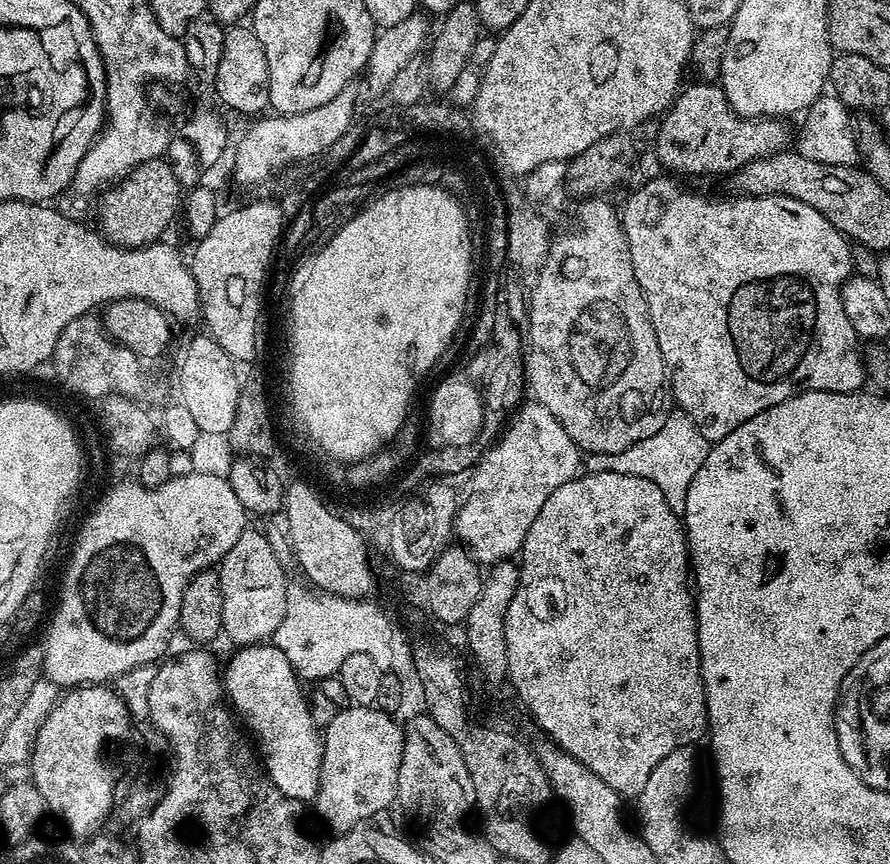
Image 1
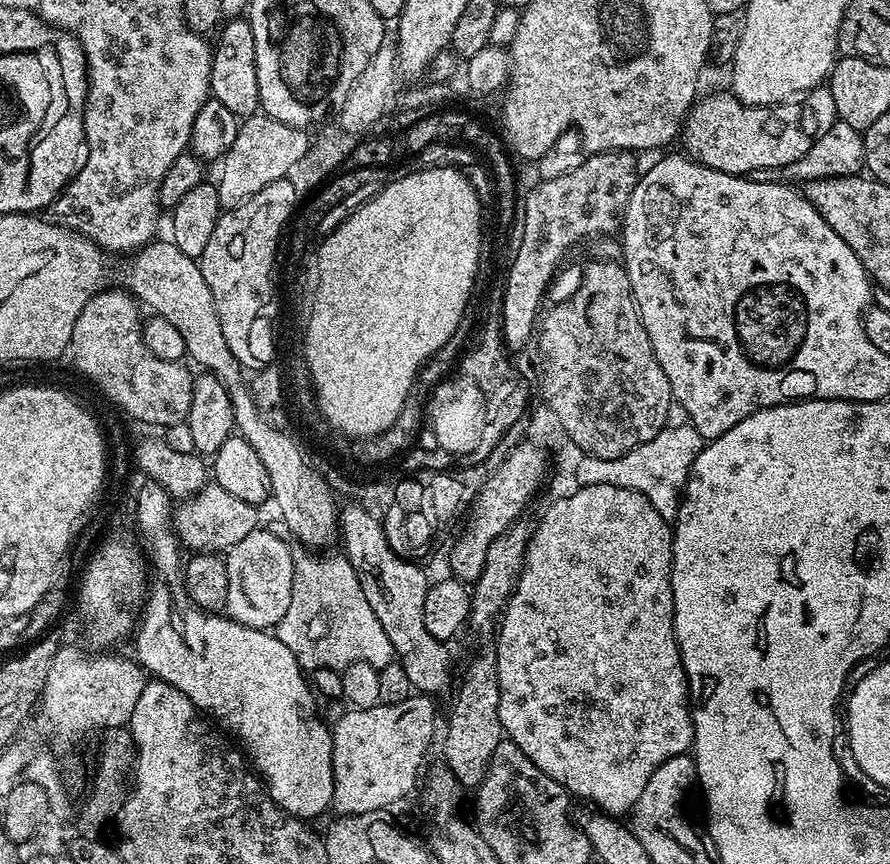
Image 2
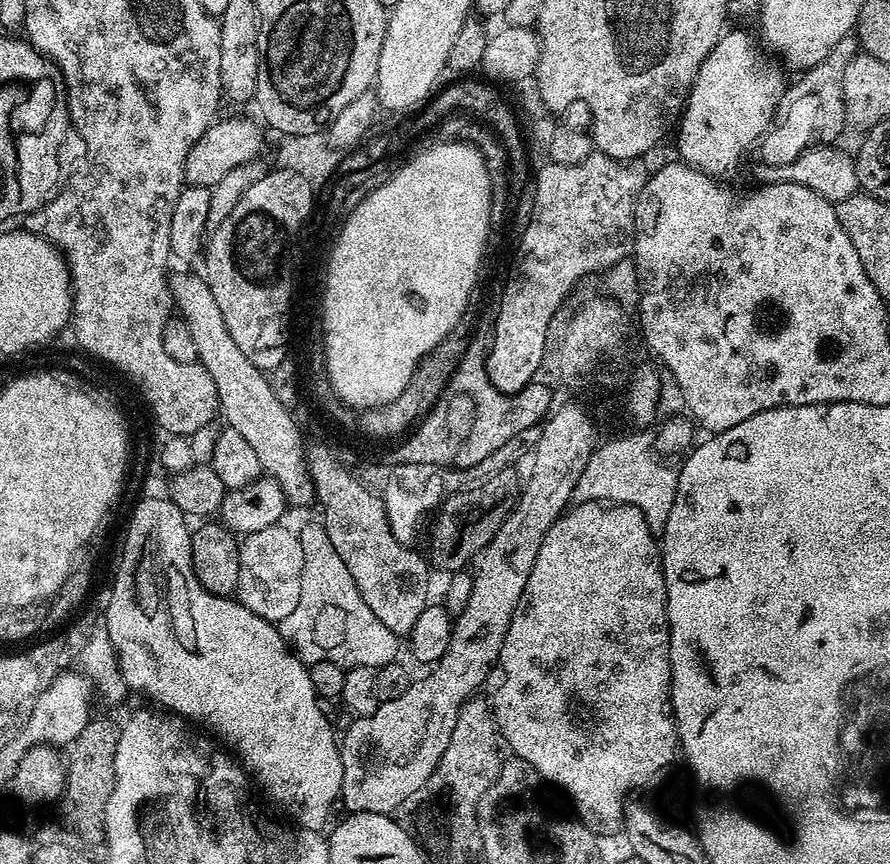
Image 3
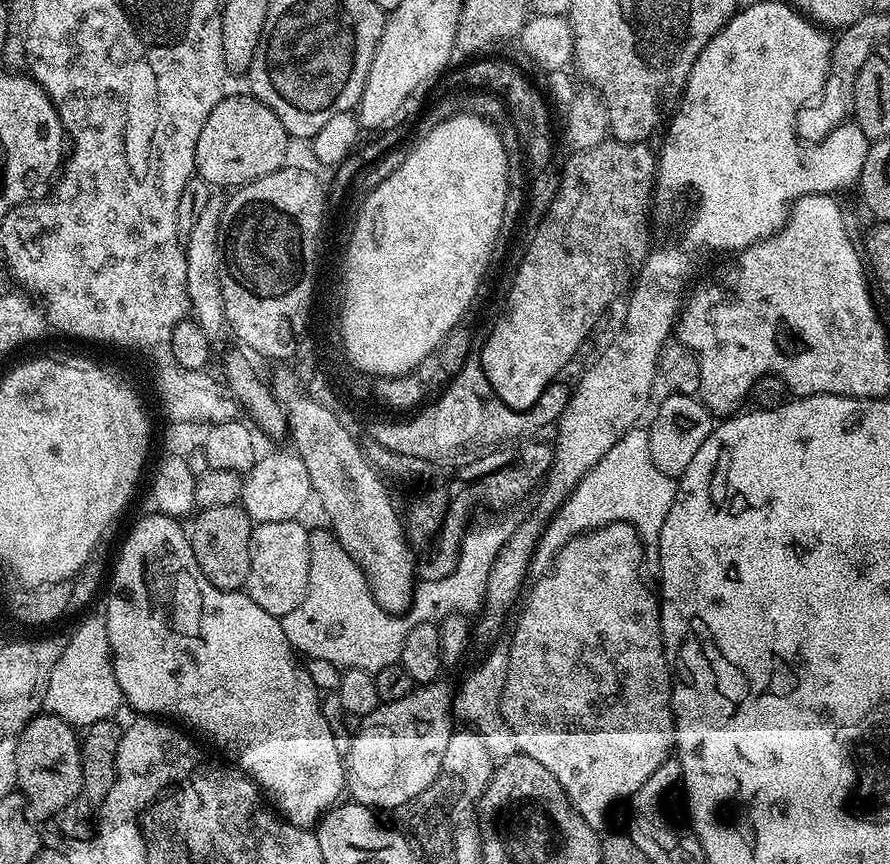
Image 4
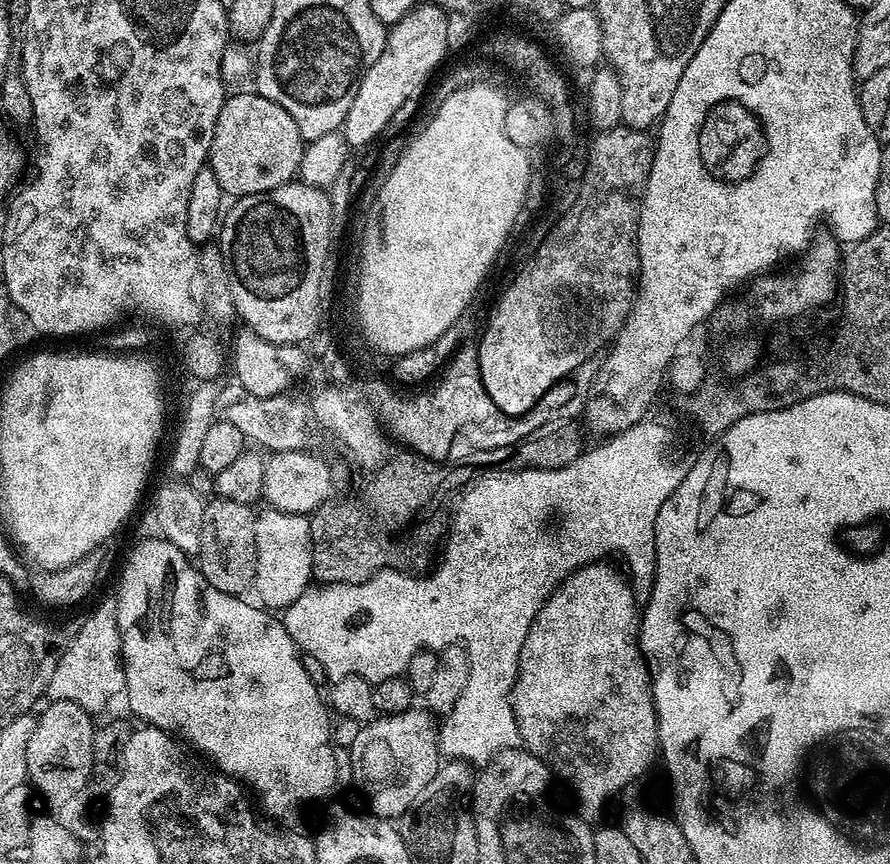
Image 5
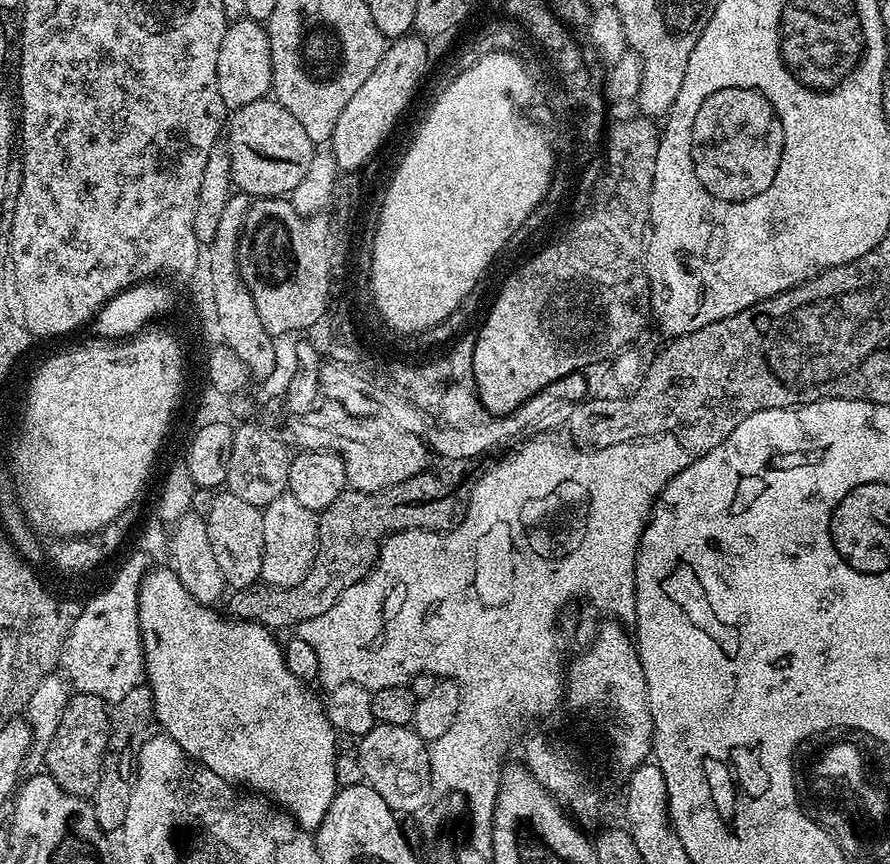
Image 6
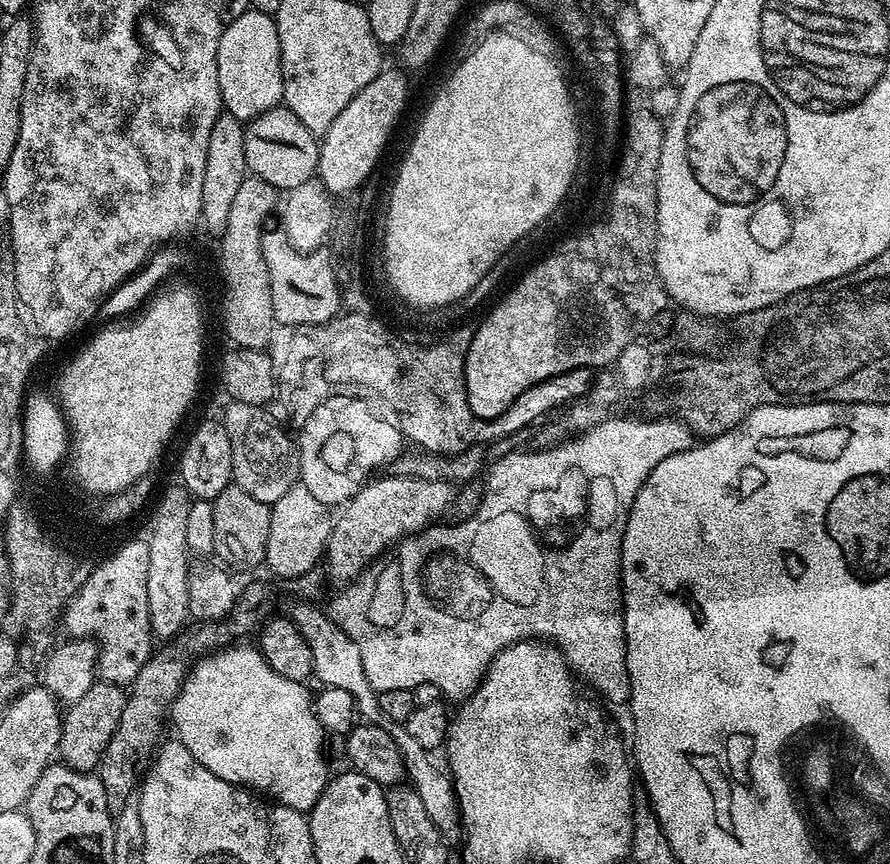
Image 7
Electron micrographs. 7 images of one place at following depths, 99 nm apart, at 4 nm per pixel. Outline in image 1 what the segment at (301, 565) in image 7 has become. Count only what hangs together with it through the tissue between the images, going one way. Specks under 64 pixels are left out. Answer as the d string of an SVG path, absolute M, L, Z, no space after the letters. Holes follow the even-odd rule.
M252 526L245 527L243 534L230 546L218 565L222 590L223 635L229 636L236 646L247 646L267 641L278 630L286 614L286 590L289 577L284 576L280 556L272 544Z

